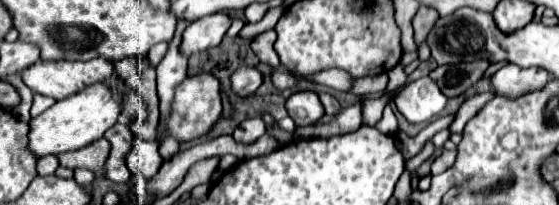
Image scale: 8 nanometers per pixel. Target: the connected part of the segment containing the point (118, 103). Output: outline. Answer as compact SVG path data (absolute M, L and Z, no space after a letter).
M110 83L90 85L80 93L74 93L62 101L56 101L42 115L34 117L30 121L28 147L30 147L30 151L36 153L36 157L82 149L94 141L98 141L110 127L114 127L118 123L118 117L122 113L122 103L124 103L124 93L116 91Z

